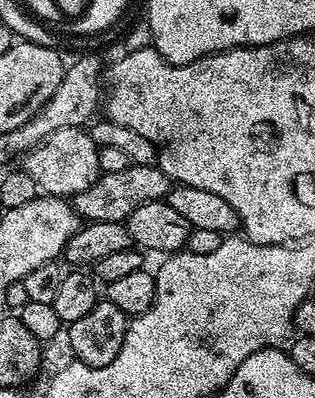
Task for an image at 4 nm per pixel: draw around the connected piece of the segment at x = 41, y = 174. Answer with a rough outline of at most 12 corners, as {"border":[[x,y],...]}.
{"border":[[83,126],[58,129],[23,156],[43,194],[71,197],[101,175]]}

